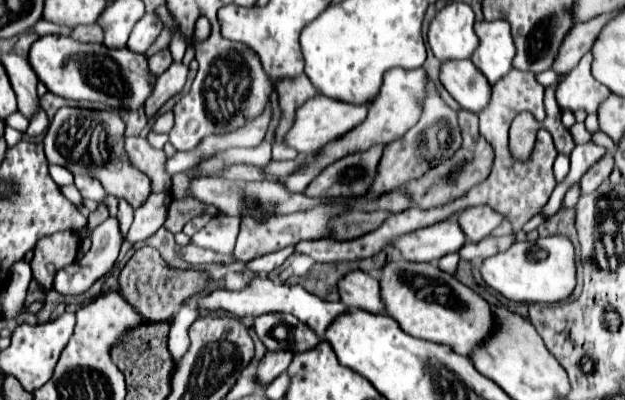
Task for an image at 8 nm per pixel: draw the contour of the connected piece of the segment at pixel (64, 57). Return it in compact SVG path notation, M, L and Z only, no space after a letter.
M45 35L45 37L37 39L29 51L29 63L31 63L33 71L37 73L39 81L45 83L45 87L53 95L73 99L73 101L79 101L79 99L81 101L99 101L99 103L105 103L107 107L127 109L127 111L135 111L145 105L145 101L149 99L149 93L155 87L155 79L157 79L149 71L147 55L143 55L143 53L129 51L129 47L109 49L99 43L79 43L79 41L75 41L71 37L63 37L63 35Z

